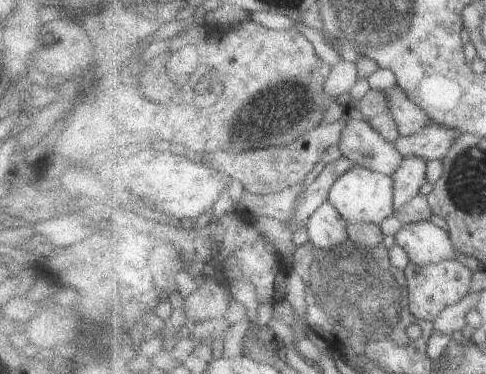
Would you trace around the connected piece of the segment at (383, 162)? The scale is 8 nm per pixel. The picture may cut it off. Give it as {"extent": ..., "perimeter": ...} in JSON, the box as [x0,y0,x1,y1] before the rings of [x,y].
{"extent":[339,115,404,176],"perimeter":[[[360,115],[348,116],[339,146],[343,156],[378,173],[392,176],[404,163],[404,156],[397,145],[385,140],[371,123]]]}

